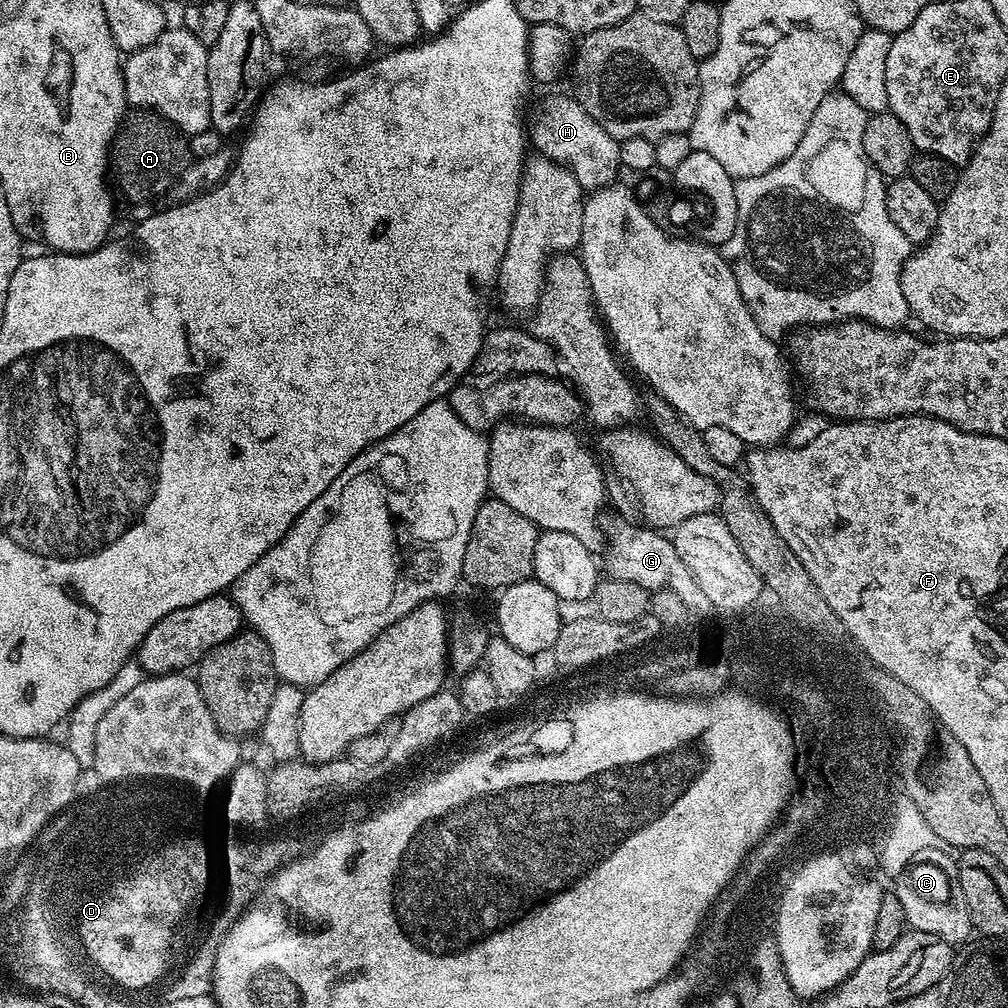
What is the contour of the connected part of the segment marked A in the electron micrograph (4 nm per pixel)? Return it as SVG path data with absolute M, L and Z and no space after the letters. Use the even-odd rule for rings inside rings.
M151 110L133 111L121 123L116 138L110 145L110 164L114 169L115 175L116 172L120 175L120 188L124 191L125 198L128 199L126 201L148 202L151 201L151 196L156 196L159 192L166 191L171 184L173 187L194 159L192 151L188 149L188 142L189 137L181 134L160 113Z

